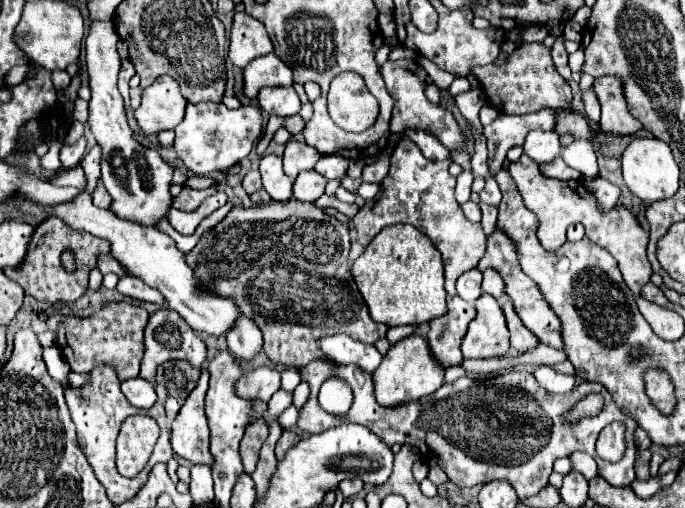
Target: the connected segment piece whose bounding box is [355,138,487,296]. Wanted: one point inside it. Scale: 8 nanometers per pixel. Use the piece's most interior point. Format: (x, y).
(411, 193)

